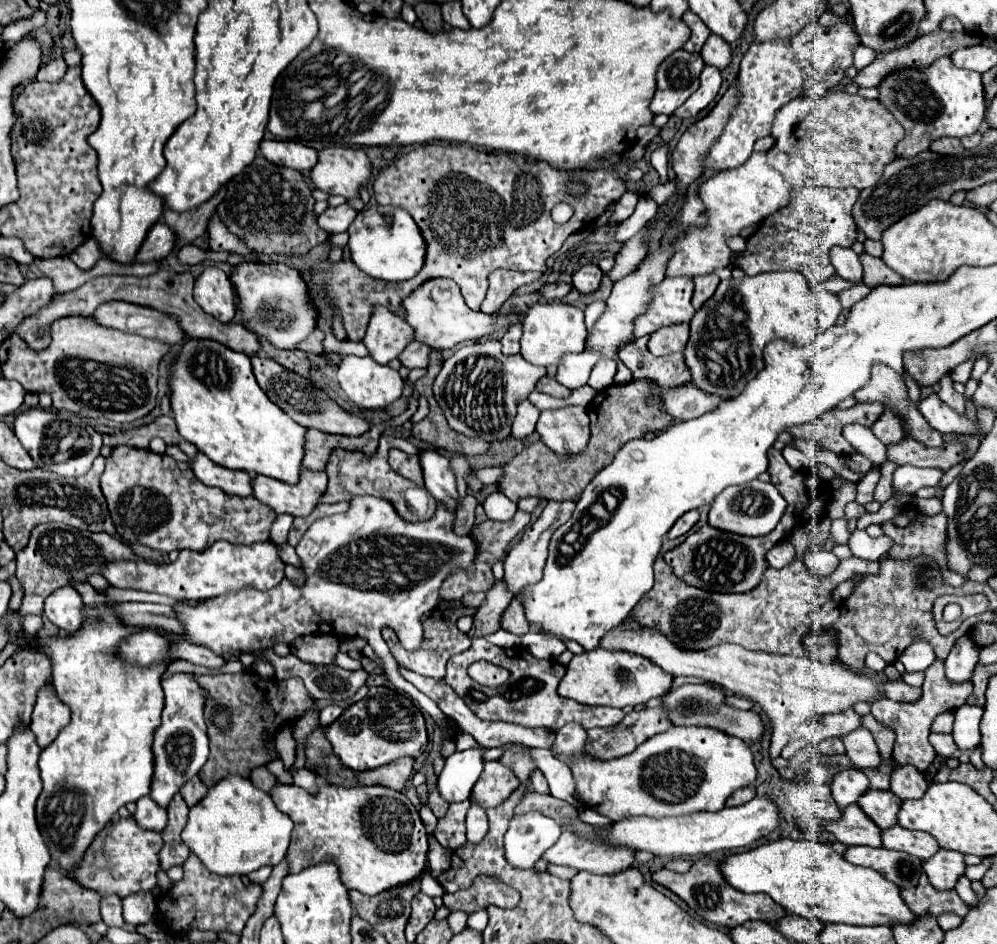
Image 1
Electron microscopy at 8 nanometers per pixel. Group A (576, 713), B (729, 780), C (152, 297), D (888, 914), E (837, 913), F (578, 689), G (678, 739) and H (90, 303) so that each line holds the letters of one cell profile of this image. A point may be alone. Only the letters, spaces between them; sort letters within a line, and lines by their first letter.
A
B G
C H
D E
F

